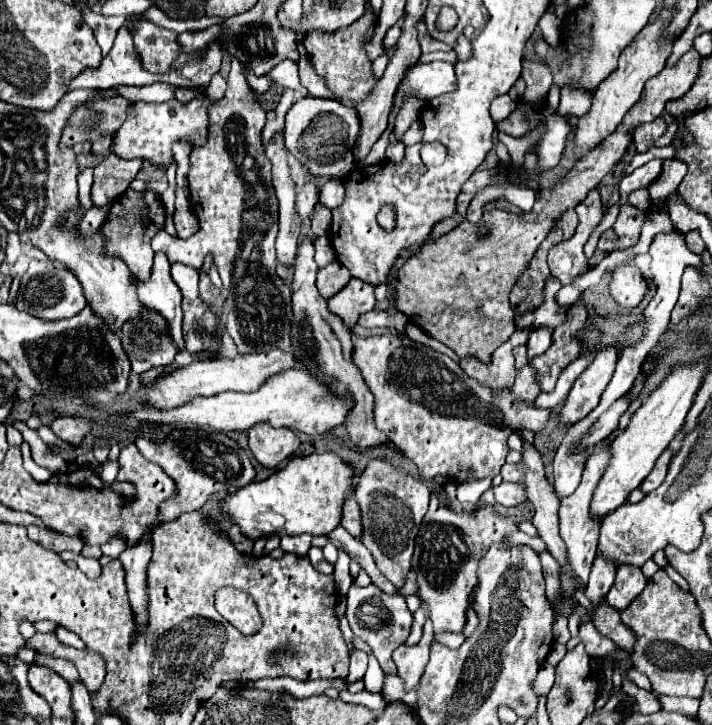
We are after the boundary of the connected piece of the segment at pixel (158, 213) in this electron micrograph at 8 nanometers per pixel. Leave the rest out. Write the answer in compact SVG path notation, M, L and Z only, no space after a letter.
M128 189L112 203L100 227L100 233L104 237L104 255L122 259L138 279L148 279L148 275L152 273L152 259L156 253L152 251L150 241L152 241L152 235L162 231L166 223L166 209L162 199L156 193L152 193L150 199L152 201L144 201L144 193Z

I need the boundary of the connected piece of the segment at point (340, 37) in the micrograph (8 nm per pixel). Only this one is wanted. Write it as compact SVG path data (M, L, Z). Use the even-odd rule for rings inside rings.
M366 1L364 15L356 19L356 35L344 35L344 29L334 31L332 35L328 35L328 31L310 31L302 41L316 73L324 79L326 87L344 101L360 103L360 99L366 99L372 87L376 87L378 83L378 77L372 73L372 59L368 59L366 53L366 47L374 37L374 29L376 29L376 13L370 1Z

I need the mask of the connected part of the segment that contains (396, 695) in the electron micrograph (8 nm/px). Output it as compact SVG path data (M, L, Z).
M386 675L382 695L386 697L386 701L404 701L408 705L416 703L416 689L412 689L412 691L406 693L404 691L404 683L400 683L398 677L390 677L390 675Z

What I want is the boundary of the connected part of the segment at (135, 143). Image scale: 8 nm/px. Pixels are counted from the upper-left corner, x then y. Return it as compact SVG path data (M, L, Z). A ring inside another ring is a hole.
M216 73L212 77L210 87L206 89L206 95L196 97L188 103L180 103L176 99L166 101L166 103L144 103L144 101L134 103L132 111L128 113L128 119L124 121L124 125L114 137L114 143L112 143L114 155L122 159L136 159L136 157L146 159L148 163L164 167L164 169L170 167L174 163L174 153L172 153L174 143L182 141L182 143L188 143L192 149L202 147L206 143L208 107L220 101L224 97L224 91L226 91L226 79L220 73Z

